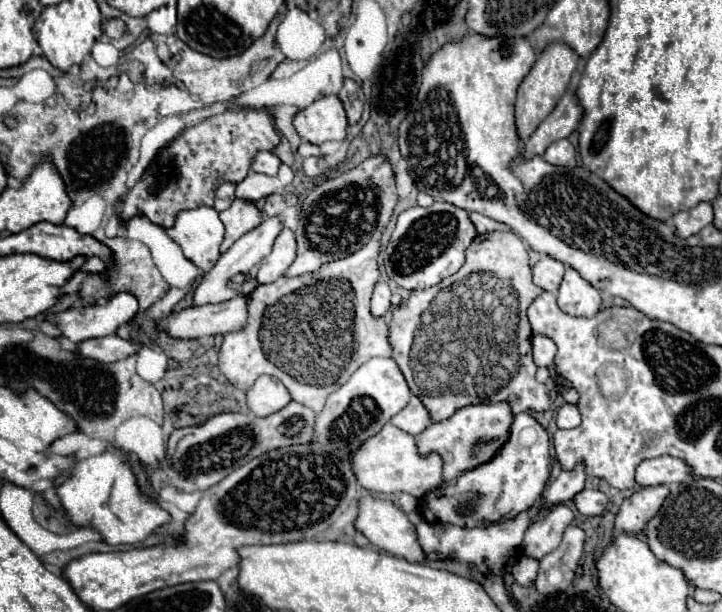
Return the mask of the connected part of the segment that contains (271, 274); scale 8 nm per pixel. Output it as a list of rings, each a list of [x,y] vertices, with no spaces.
[[[283,228],[275,238],[271,254],[265,256],[259,264],[259,272],[257,272],[259,284],[269,284],[281,278],[285,270],[293,264],[293,260],[295,260],[295,234]]]

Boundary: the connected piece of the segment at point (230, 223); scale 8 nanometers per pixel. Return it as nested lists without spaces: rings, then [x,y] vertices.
[[[235,198],[227,210],[219,212],[219,218],[225,226],[225,238],[221,244],[221,254],[223,254],[233,246],[235,240],[239,240],[243,234],[251,232],[263,222],[263,212],[253,202]]]

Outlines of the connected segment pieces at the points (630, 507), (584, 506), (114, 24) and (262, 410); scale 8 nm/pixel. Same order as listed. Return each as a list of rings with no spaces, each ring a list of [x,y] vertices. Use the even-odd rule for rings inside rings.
[[[661,484],[661,486],[651,486],[651,488],[639,488],[631,498],[625,498],[617,512],[611,540],[615,540],[619,534],[643,532],[647,522],[663,506],[663,500],[667,498],[667,494],[669,494],[669,488]]]
[[[581,490],[579,494],[575,494],[573,498],[575,502],[575,508],[583,514],[583,516],[597,516],[597,514],[603,514],[605,512],[605,506],[607,506],[607,496],[599,490]]]
[[[121,18],[107,20],[103,25],[104,33],[113,40],[121,38],[121,22]]]
[[[259,376],[257,382],[253,384],[251,390],[247,390],[247,406],[255,416],[269,416],[281,408],[285,408],[291,402],[291,396],[287,392],[287,388],[273,376]]]

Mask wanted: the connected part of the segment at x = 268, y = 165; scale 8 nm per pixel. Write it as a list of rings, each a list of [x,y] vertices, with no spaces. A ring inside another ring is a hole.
[[[257,152],[255,158],[253,158],[253,162],[251,162],[251,170],[275,176],[279,164],[281,164],[281,160],[273,152]]]

